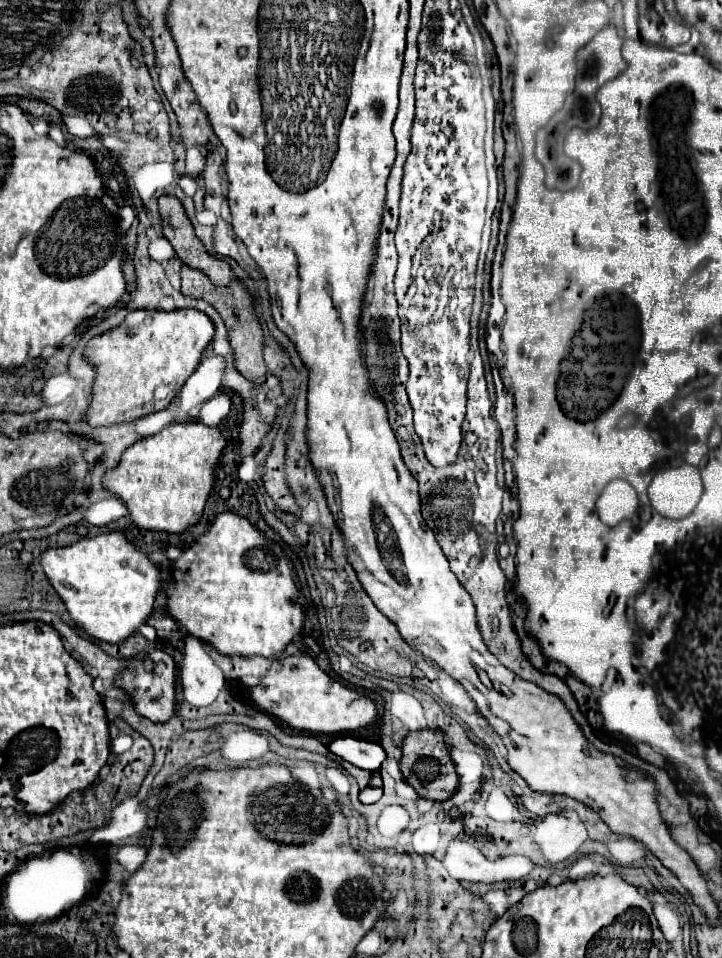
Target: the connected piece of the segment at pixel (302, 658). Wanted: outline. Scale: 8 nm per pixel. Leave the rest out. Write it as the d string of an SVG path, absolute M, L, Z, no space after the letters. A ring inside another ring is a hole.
M291 655L273 661L267 675L249 691L249 697L263 713L285 721L297 731L341 733L377 721L377 709L371 699L331 679L309 655Z

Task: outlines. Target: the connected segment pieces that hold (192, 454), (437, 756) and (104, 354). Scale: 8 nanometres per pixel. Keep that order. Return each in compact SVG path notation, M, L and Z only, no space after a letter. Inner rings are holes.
M171 423L159 433L127 447L119 465L103 475L103 487L125 503L137 527L181 533L201 519L213 489L213 473L225 445L227 439L217 427L203 423Z
M415 731L409 733L403 739L403 747L401 747L401 761L399 761L399 769L405 777L405 781L417 791L419 797L431 799L431 801L445 801L449 799L457 785L459 785L459 777L455 771L455 765L449 757L449 749L443 741L443 737L437 731Z
M197 309L129 311L121 325L89 339L85 345L83 359L95 369L85 421L91 427L115 425L165 409L197 369L213 333L213 323ZM131 325L135 325L135 335L127 335Z

